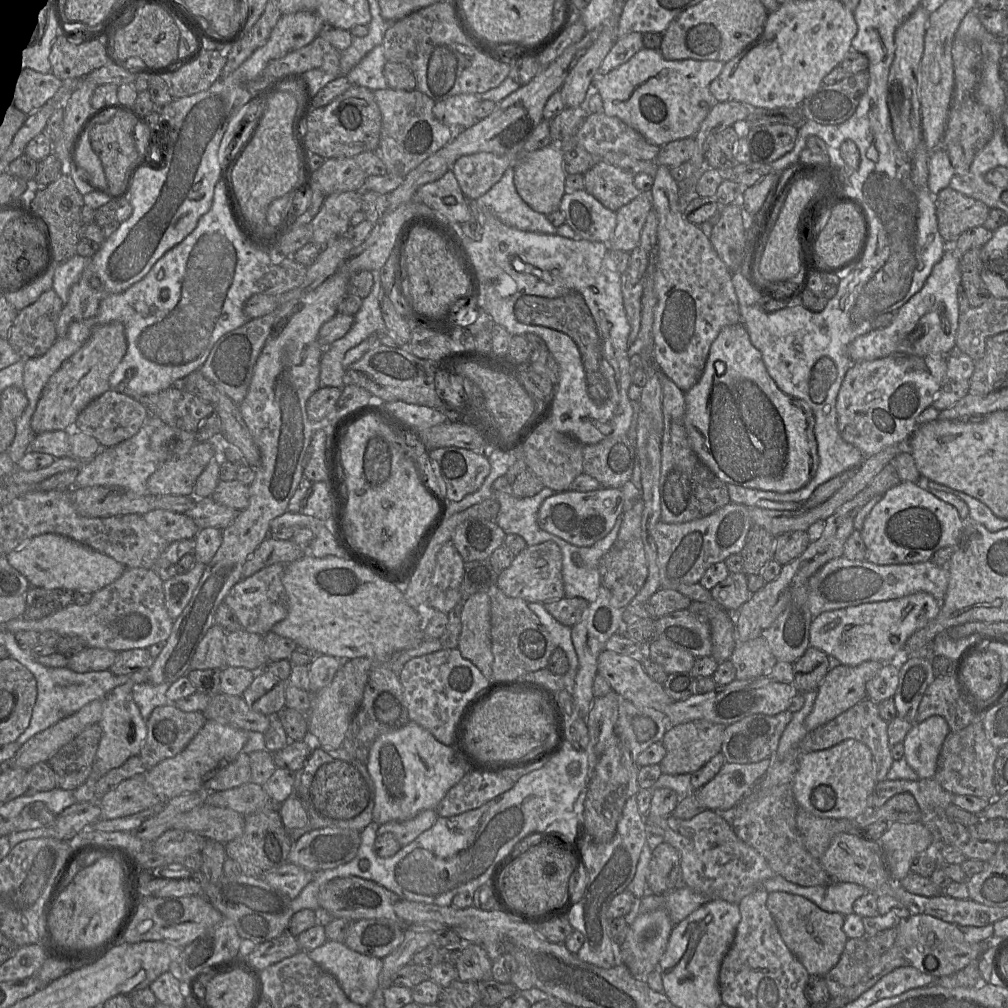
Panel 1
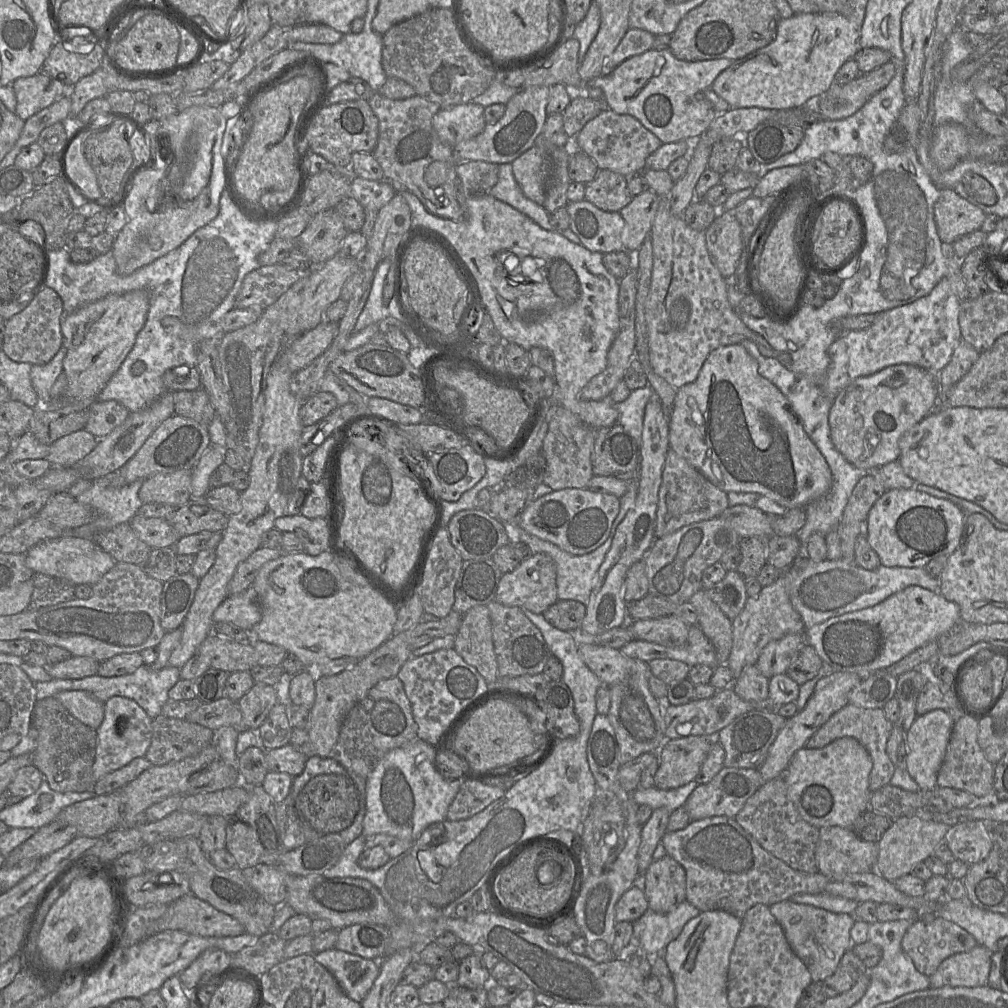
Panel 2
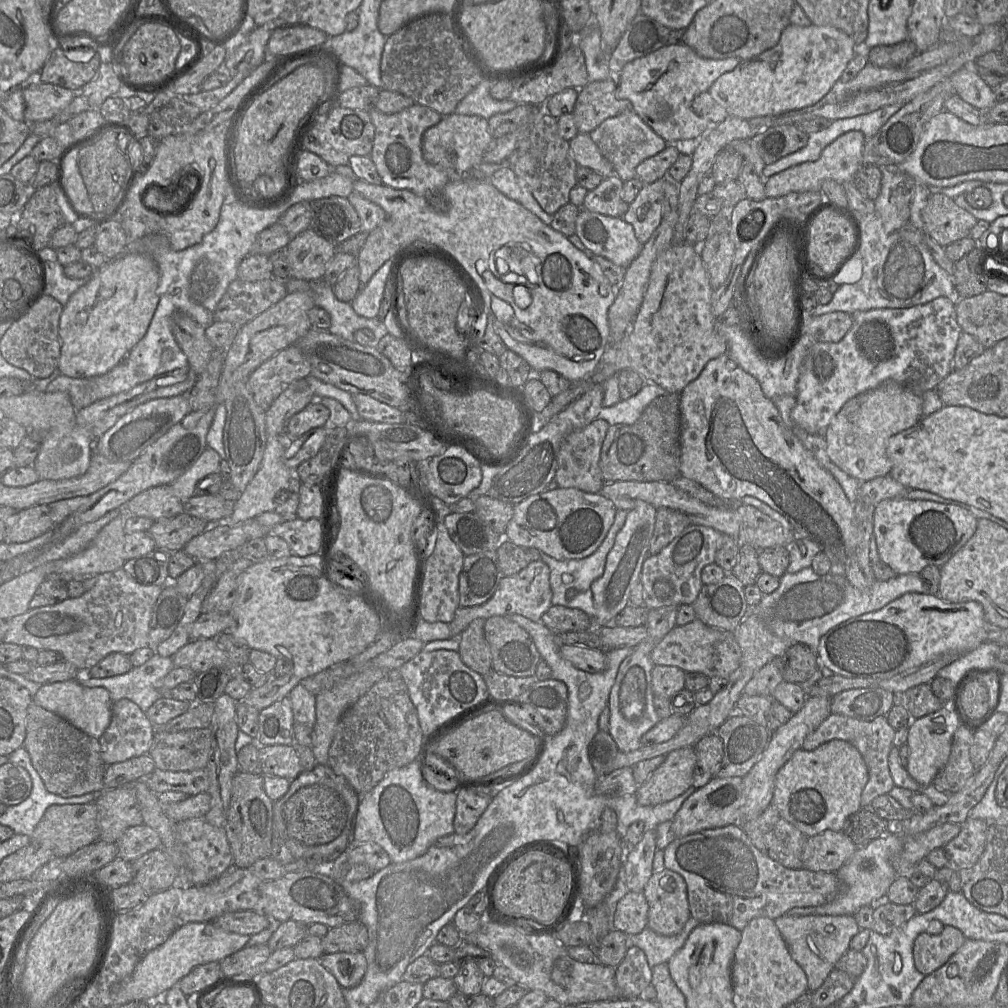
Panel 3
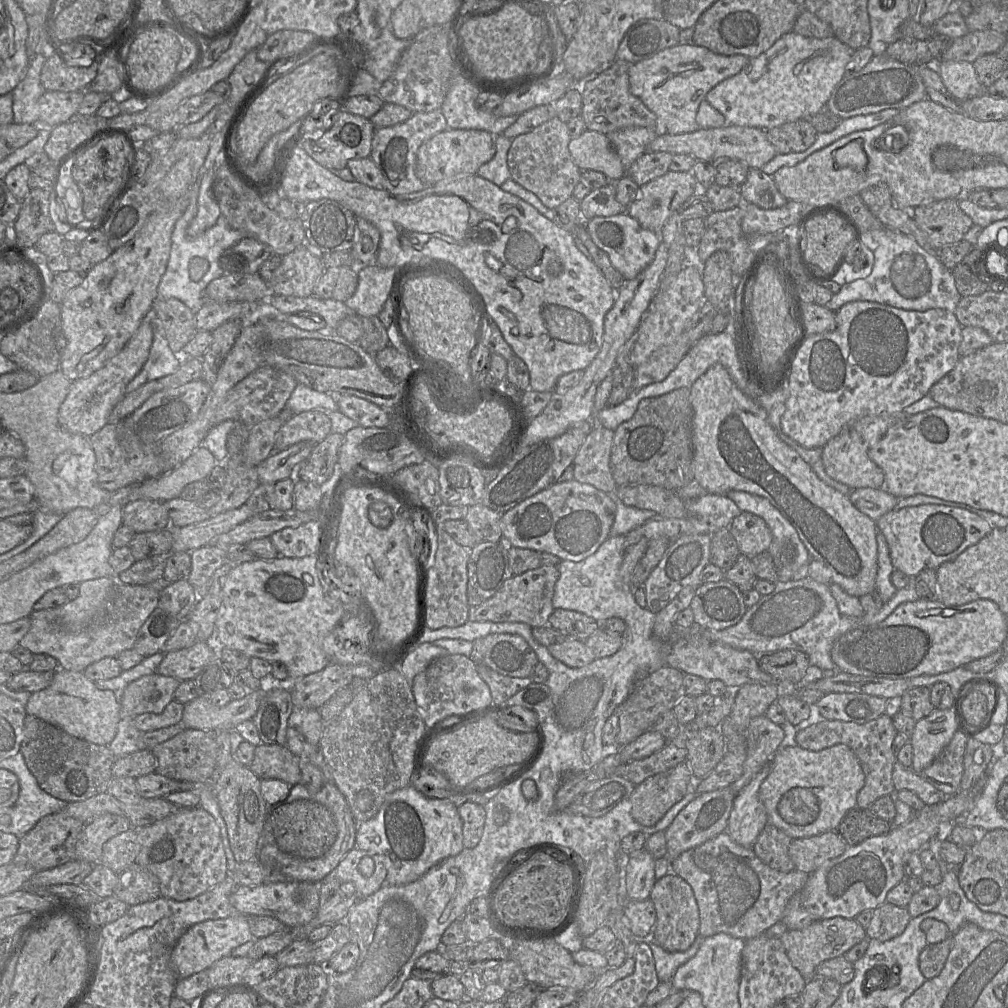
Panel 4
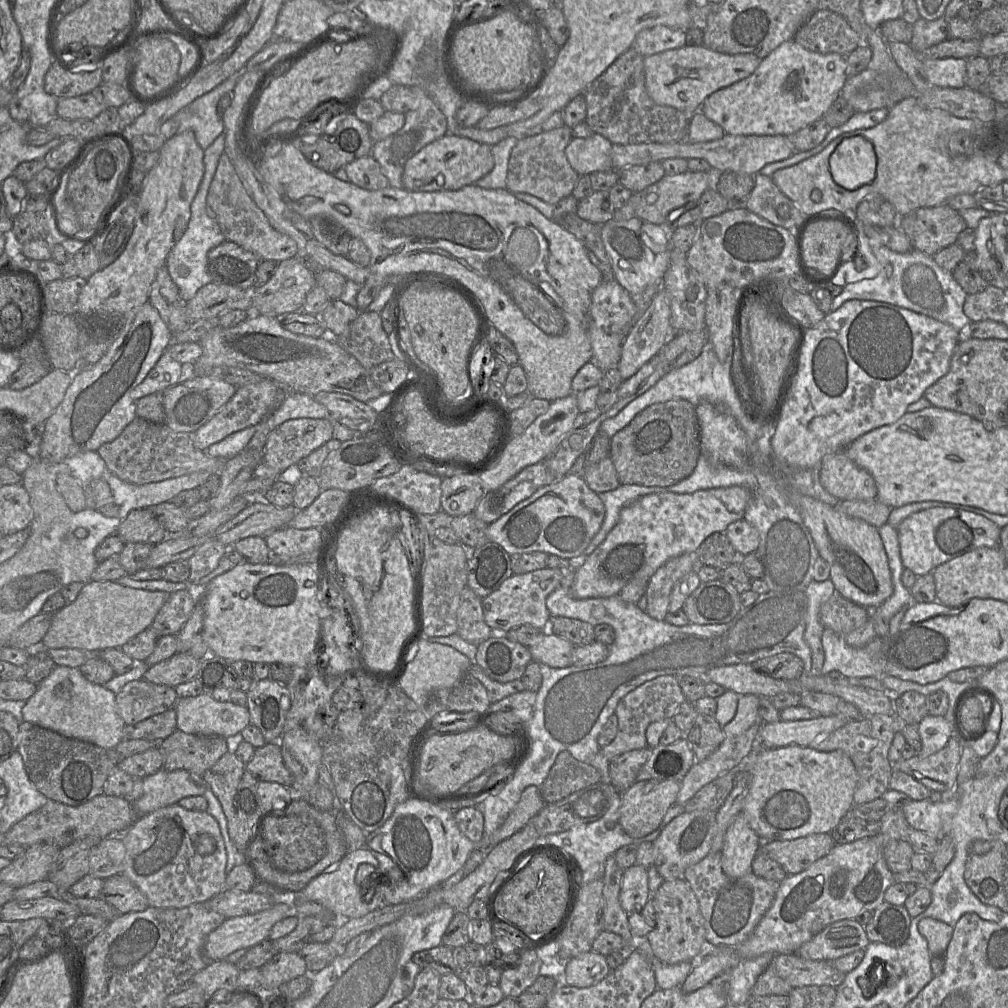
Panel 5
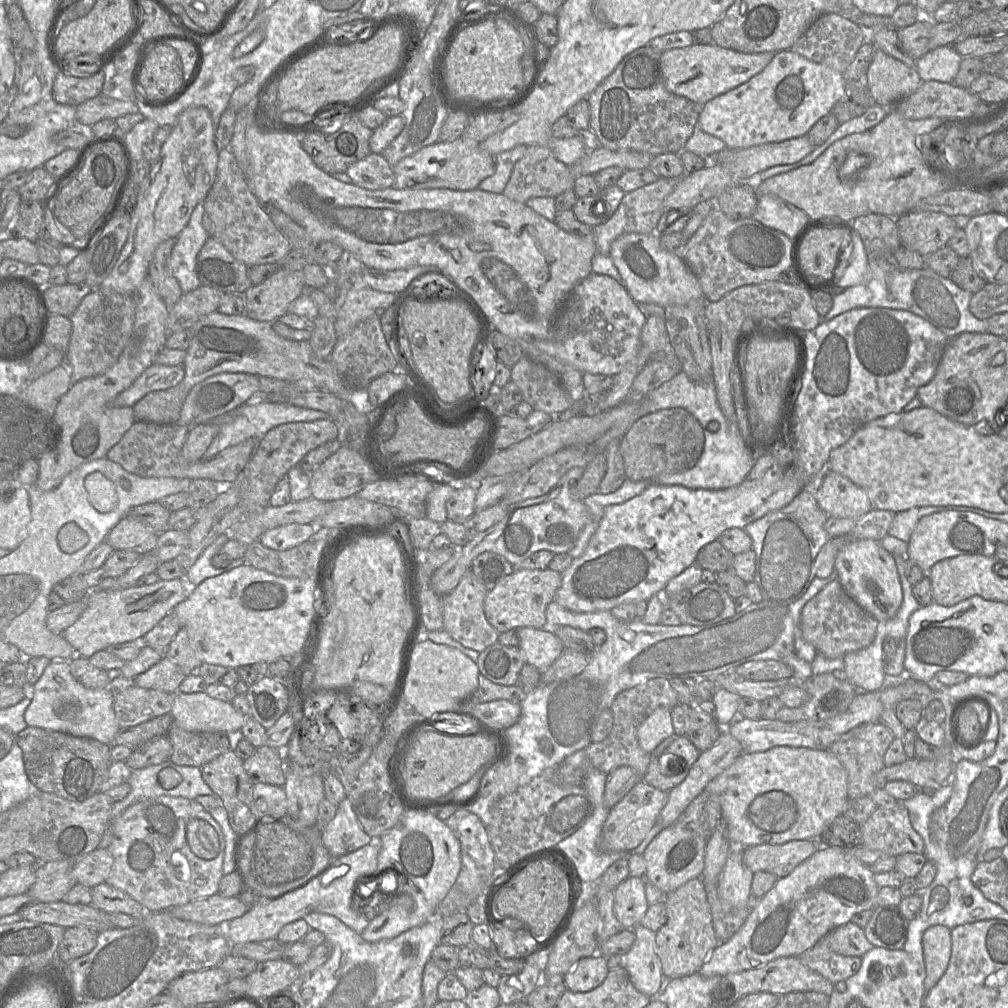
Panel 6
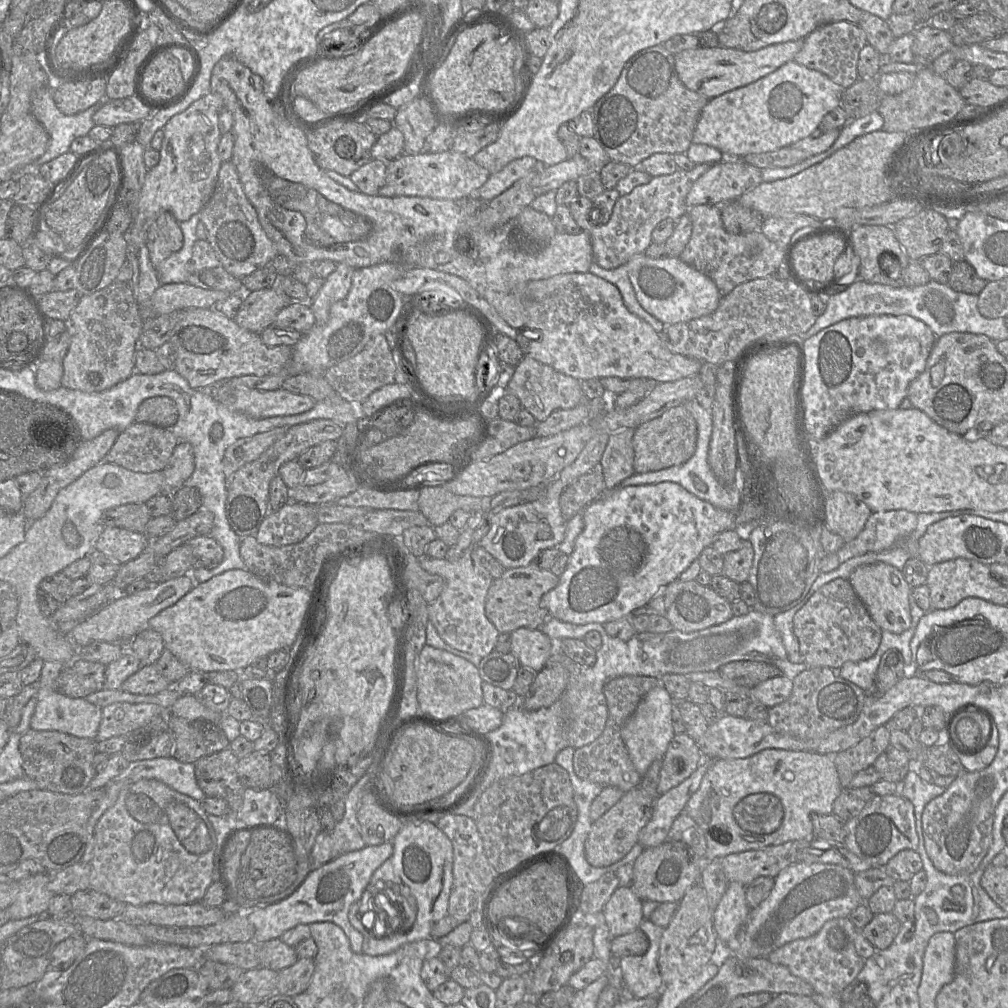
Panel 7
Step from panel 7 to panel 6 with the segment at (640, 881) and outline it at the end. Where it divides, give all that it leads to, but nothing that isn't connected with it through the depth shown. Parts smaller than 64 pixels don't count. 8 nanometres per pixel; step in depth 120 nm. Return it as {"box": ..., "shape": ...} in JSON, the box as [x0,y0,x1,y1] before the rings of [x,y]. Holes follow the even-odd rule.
{"box":[642,824,706,894],"shape":[[[677,824],[663,828],[642,853],[646,862],[644,879],[664,894],[671,893],[691,879],[700,878],[704,868],[706,840],[695,831]]]}

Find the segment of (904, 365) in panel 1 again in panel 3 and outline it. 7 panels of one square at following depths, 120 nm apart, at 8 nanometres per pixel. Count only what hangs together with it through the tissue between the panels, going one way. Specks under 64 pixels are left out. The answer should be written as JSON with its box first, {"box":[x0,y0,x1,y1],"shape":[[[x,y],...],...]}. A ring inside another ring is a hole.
{"box":[824,381,923,482],"shape":[[[895,381],[848,400],[832,418],[824,432],[827,454],[831,461],[860,482],[889,475],[892,463],[886,448],[890,437],[916,425],[923,417],[923,398],[918,393]]]}

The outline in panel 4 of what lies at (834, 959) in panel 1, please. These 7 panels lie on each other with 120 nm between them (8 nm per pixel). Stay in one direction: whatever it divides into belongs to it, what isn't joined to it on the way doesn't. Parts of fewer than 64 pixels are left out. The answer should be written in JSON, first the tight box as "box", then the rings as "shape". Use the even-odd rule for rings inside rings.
{"box":[780,917,867,981],"shape":[[[833,917],[815,921],[803,929],[787,929],[780,935],[780,940],[784,945],[792,965],[801,973],[804,979],[808,981],[816,976],[816,968],[820,963],[843,956],[865,937],[867,937],[866,929],[863,928],[856,919]]]}

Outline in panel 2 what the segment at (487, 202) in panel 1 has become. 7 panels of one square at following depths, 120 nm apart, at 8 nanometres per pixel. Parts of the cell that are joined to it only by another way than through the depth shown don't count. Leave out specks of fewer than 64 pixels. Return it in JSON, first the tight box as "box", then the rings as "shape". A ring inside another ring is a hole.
{"box":[488,164,555,231],"shape":[[[512,164],[499,165],[498,182],[488,193],[528,216],[543,229],[555,231],[550,223],[550,213],[524,195],[514,177]]]}

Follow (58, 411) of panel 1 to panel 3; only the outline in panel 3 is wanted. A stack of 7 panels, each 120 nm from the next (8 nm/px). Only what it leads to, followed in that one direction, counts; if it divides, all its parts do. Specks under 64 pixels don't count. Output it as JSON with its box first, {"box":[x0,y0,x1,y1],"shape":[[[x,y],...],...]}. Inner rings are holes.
{"box":[57,253,159,378],"shape":[[[124,253],[100,267],[74,292],[59,321],[61,353],[57,368],[71,378],[91,378],[108,373],[146,334],[159,297],[159,270],[148,255]]]}

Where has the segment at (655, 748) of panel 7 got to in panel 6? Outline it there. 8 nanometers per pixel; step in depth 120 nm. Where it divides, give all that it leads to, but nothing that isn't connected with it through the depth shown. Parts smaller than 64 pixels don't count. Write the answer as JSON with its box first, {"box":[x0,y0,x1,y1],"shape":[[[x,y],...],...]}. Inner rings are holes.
{"box":[637,707,673,753],"shape":[[[658,707],[639,726],[637,739],[640,747],[651,753],[665,738],[673,733],[671,709]]]}

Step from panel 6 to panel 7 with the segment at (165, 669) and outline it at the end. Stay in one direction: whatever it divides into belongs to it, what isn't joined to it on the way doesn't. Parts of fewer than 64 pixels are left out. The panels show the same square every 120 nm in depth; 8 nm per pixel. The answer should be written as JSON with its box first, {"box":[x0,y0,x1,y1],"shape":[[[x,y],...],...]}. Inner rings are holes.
{"box":[120,663,173,695],"shape":[[[154,663],[142,666],[123,682],[120,689],[132,694],[149,695],[158,694],[171,686],[173,685],[163,677]]]}

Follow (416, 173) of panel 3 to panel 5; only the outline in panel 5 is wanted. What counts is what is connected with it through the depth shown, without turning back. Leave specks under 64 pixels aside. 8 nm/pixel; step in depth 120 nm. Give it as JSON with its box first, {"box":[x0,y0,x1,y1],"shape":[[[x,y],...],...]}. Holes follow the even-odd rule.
{"box":[371,95,447,188],"shape":[[[426,95],[418,108],[405,113],[405,124],[396,133],[385,139],[374,142],[371,155],[380,164],[383,173],[389,180],[389,186],[404,188],[403,172],[405,163],[429,143],[447,134],[447,120],[434,101]]]}

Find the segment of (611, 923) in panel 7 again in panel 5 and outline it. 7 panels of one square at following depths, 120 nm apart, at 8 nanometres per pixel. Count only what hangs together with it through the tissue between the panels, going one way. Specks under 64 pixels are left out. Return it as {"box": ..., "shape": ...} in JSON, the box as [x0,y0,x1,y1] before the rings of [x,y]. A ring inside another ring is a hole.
{"box":[619,864,651,913],"shape":[[[634,864],[624,870],[619,900],[627,913],[639,912],[651,898],[648,886],[648,869]]]}

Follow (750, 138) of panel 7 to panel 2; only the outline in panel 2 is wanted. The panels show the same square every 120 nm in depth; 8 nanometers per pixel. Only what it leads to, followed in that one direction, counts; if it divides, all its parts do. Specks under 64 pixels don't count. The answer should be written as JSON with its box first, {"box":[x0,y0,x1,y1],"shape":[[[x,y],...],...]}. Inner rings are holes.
{"box":[712,13,861,109],"shape":[[[837,13],[794,14],[780,19],[775,39],[767,46],[734,61],[715,79],[712,89],[728,102],[730,108],[757,107],[763,109],[792,109],[804,105],[809,99],[826,92],[834,83],[834,76],[840,67],[853,59],[861,49],[859,35],[861,28]]]}

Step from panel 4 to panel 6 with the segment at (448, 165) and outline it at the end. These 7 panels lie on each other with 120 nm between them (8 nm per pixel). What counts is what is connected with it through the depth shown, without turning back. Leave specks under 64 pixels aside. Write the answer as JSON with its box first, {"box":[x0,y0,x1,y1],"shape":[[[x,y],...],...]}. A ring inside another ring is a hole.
{"box":[392,137,495,190],"shape":[[[460,137],[454,141],[426,146],[416,153],[403,158],[392,169],[397,189],[437,189],[474,190],[495,171],[494,157],[484,151],[473,140]]]}

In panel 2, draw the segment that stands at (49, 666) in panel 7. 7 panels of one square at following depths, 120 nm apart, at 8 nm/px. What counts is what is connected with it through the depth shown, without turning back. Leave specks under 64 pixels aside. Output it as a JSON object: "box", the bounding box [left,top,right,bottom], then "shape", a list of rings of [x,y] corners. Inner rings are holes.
{"box":[53,690,104,730],"shape":[[[80,690],[58,692],[53,696],[76,719],[97,730],[104,719],[104,704],[91,694]]]}

